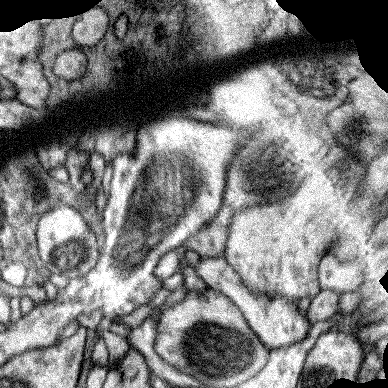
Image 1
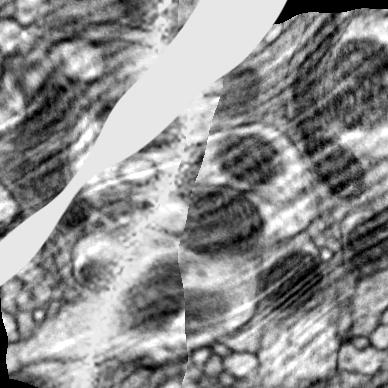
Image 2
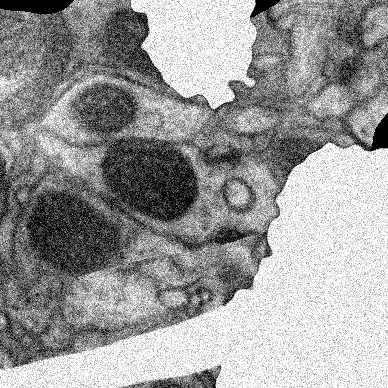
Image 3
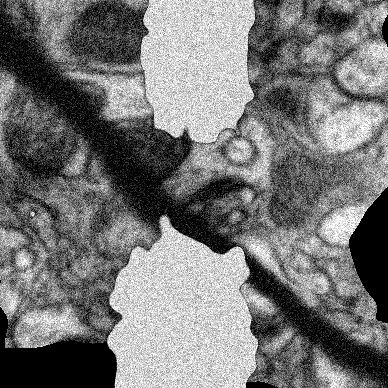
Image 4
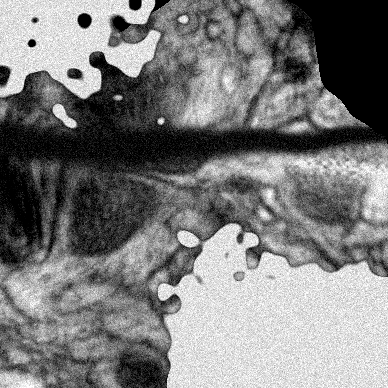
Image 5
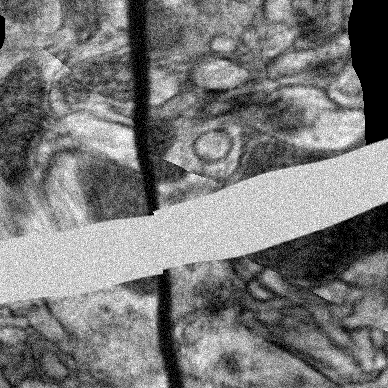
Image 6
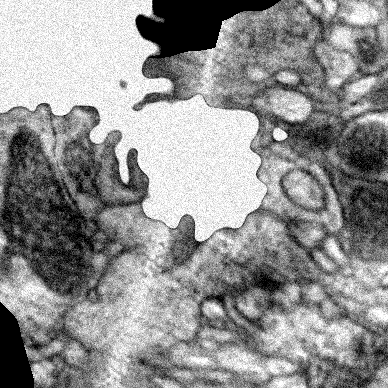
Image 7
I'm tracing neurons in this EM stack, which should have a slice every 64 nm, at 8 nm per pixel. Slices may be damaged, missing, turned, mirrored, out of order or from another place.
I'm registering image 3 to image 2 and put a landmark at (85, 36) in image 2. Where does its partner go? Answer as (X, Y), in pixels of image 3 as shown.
(253, 103)

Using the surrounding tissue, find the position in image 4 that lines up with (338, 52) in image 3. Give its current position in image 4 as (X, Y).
(338, 5)

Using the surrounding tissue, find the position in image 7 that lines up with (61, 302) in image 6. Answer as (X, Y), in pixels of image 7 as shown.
(76, 320)

